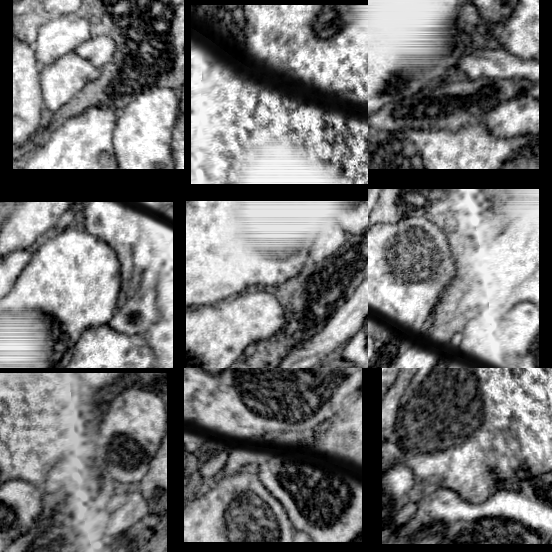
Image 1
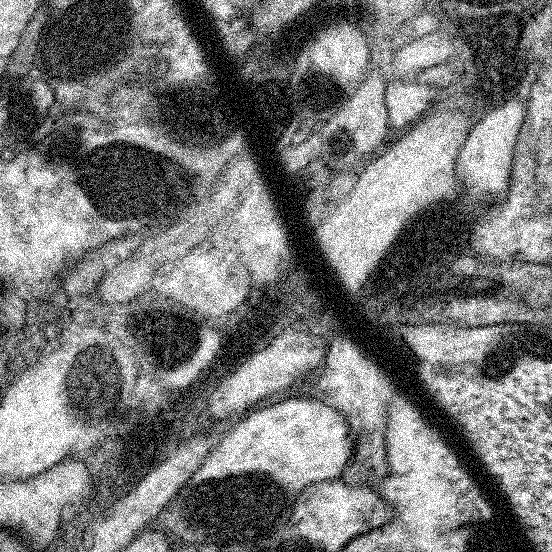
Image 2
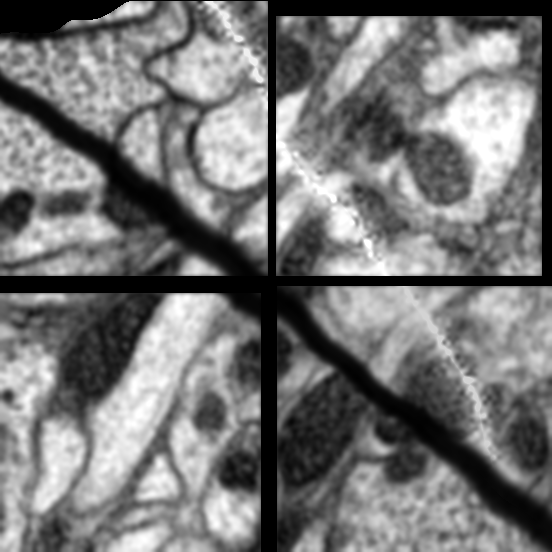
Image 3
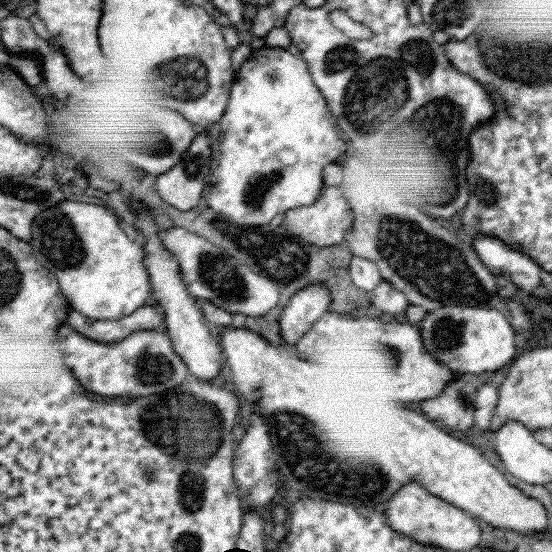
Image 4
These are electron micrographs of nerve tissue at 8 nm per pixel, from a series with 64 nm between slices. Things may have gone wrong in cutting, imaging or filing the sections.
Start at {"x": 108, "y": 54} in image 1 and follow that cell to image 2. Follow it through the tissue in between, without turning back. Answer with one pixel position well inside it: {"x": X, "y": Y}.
{"x": 441, "y": 76}

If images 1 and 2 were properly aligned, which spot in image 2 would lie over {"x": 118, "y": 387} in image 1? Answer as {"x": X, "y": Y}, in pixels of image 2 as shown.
{"x": 321, "y": 12}

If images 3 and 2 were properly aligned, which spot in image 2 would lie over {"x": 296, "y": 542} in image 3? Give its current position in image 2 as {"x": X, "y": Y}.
{"x": 288, "y": 22}

